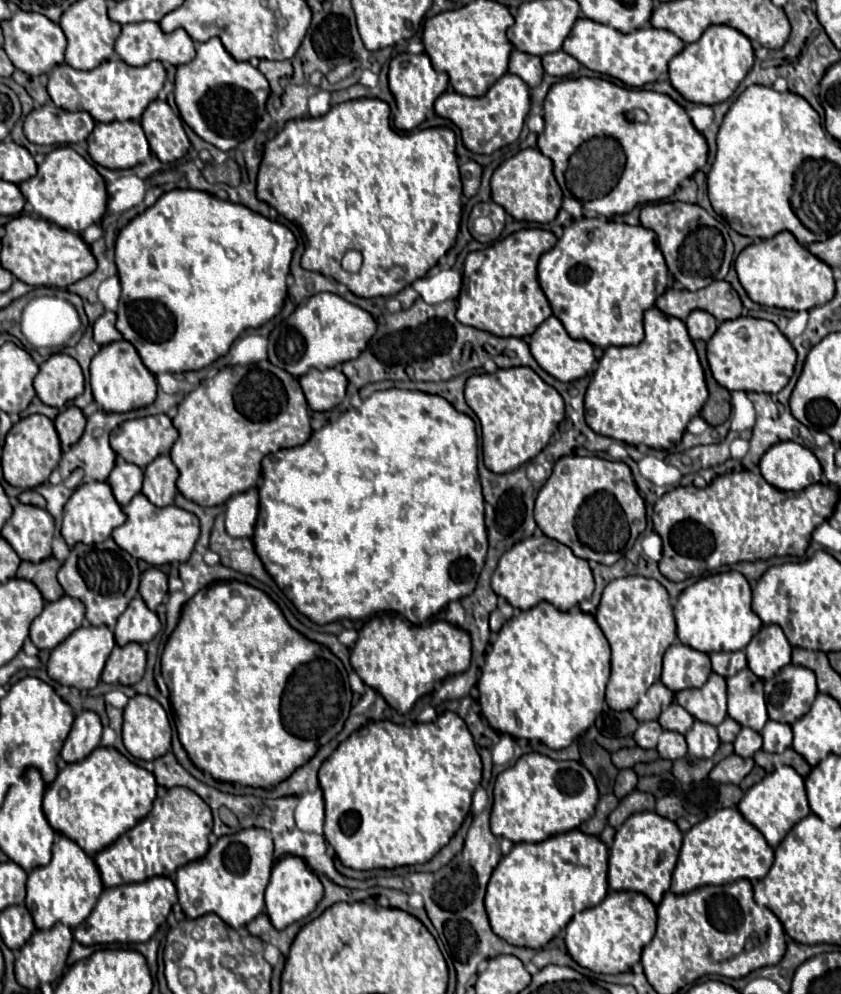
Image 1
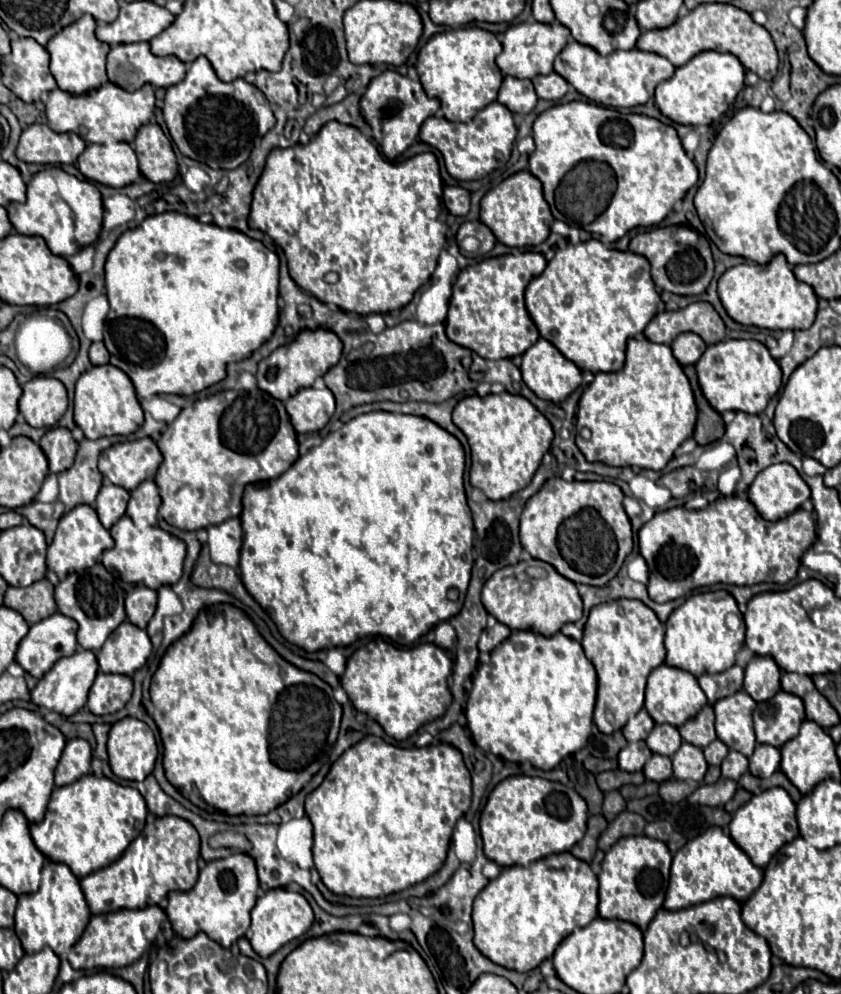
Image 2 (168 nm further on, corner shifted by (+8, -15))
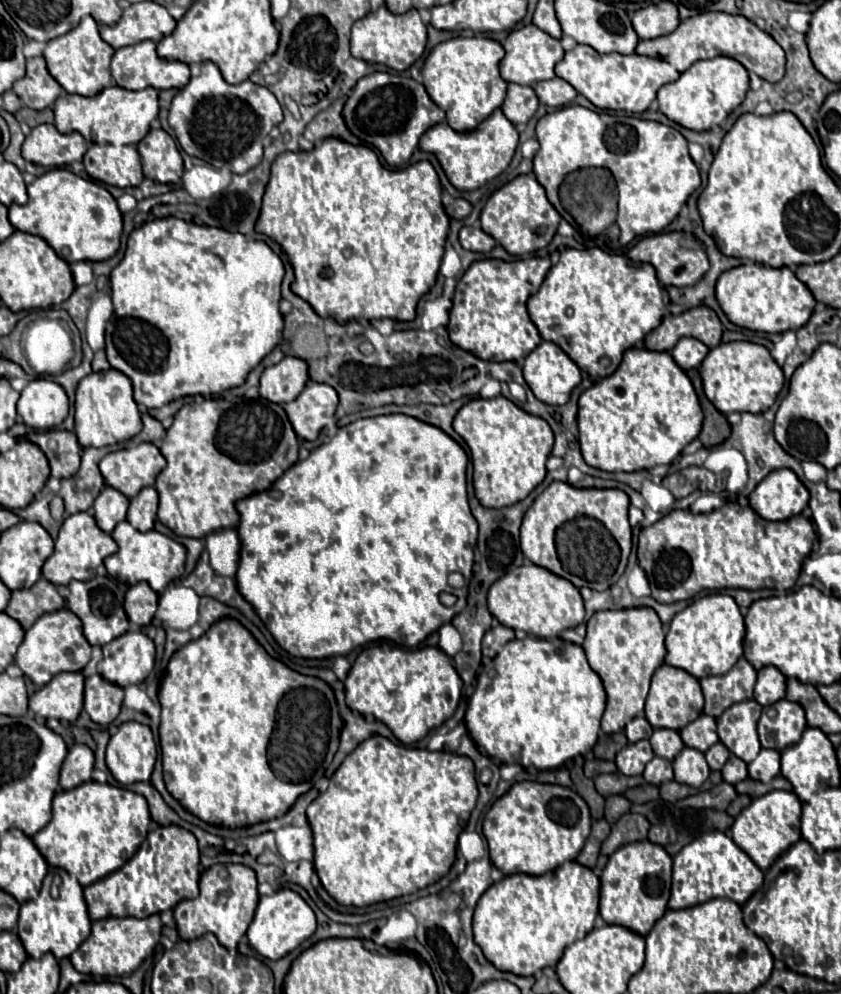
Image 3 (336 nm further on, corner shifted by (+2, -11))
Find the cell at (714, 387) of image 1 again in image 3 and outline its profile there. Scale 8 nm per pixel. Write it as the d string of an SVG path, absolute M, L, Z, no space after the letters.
M700 394L700 404L704 410L704 424L702 424L698 438L706 448L718 446L730 436L730 424L726 420L726 416L722 412L718 412L704 394Z

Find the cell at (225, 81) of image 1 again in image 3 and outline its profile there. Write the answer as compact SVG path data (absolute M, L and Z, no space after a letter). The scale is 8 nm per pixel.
M208 60L208 62L202 62L200 76L190 78L190 82L186 86L182 86L178 90L178 94L174 96L170 114L168 114L168 122L186 154L196 156L216 168L230 166L230 170L234 174L244 174L250 168L254 168L254 164L258 164L258 160L262 160L262 142L270 134L270 130L282 122L282 108L270 90L260 88L250 80L244 80L236 86L228 84L222 78L218 66Z

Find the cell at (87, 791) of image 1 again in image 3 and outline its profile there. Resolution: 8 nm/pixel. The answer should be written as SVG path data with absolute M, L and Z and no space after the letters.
M88 780L72 790L60 790L52 802L52 820L32 836L48 864L64 868L88 886L122 868L148 834L150 812L146 798L132 790Z

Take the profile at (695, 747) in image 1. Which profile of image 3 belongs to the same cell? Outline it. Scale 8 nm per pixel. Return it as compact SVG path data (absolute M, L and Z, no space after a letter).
M684 748L676 758L674 758L674 780L680 784L688 786L702 786L702 782L708 778L710 768L706 764L704 752L696 748Z

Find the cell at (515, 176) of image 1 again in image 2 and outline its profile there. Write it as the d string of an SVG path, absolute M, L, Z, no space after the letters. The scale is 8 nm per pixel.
M522 170L518 174L512 174L502 184L498 184L494 190L490 190L482 198L480 208L480 220L492 230L498 242L510 248L524 248L524 246L536 246L542 244L550 234L550 224L554 220L548 202L542 196L542 184L536 176Z

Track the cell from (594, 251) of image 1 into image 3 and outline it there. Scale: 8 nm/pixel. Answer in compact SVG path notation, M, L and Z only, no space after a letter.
M598 246L588 250L564 250L558 264L552 266L544 278L540 290L528 298L528 314L540 336L558 344L578 364L580 370L600 378L610 376L620 366L624 352L642 342L644 336L660 324L664 310L664 292L652 264L634 262L620 254L608 254Z

